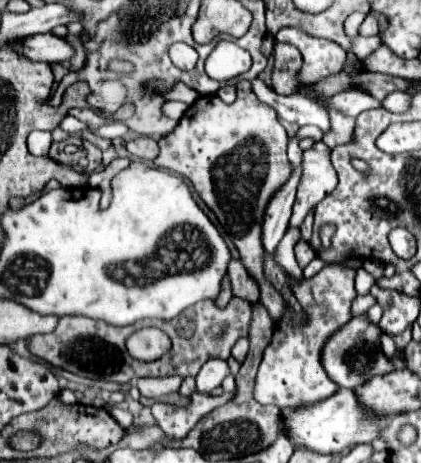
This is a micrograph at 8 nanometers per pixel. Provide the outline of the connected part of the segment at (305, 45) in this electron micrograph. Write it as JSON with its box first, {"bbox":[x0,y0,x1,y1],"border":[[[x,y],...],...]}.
{"bbox":[276,28,348,84],"border":[[[282,28],[276,34],[276,40],[292,44],[302,52],[304,64],[298,72],[298,80],[302,80],[302,84],[316,84],[318,80],[348,68],[346,52],[334,42],[312,38],[296,28]]]}

